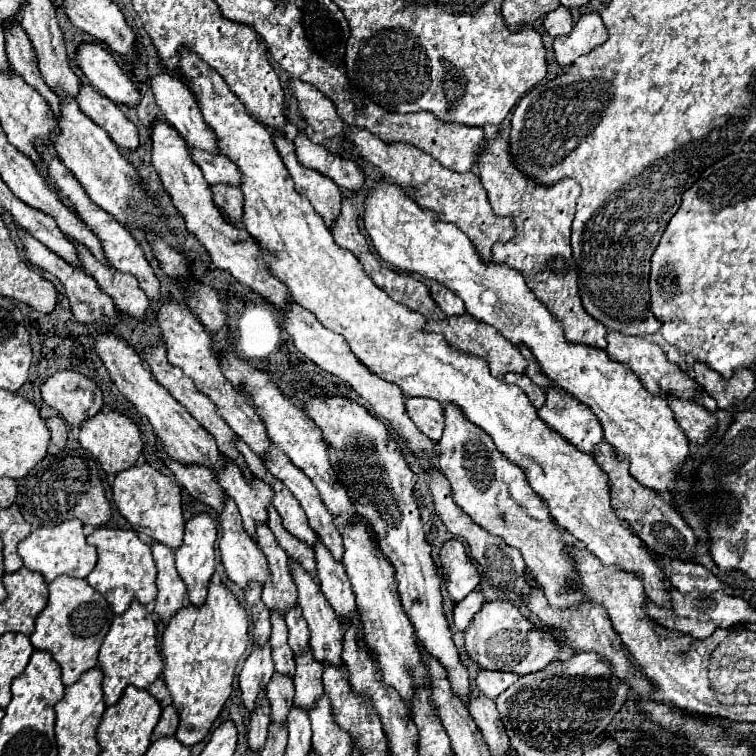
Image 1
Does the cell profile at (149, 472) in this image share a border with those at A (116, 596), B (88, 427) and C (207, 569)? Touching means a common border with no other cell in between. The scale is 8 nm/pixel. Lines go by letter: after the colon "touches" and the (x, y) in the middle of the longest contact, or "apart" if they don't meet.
A: touches (140, 534)
B: touches (126, 468)
C: touches (182, 538)

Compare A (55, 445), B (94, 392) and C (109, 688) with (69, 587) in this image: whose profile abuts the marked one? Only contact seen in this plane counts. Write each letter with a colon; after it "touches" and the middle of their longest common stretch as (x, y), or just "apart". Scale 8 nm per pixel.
A: apart
B: apart
C: touches (103, 641)

